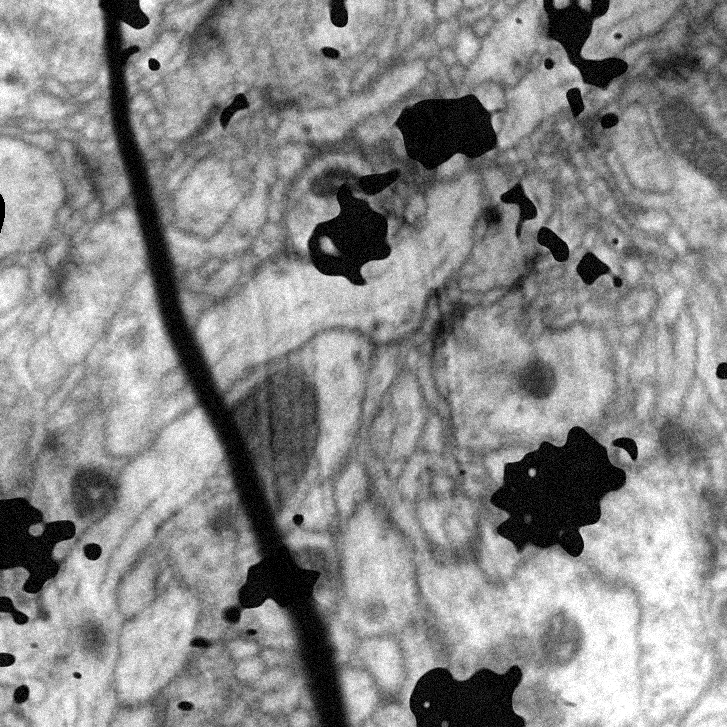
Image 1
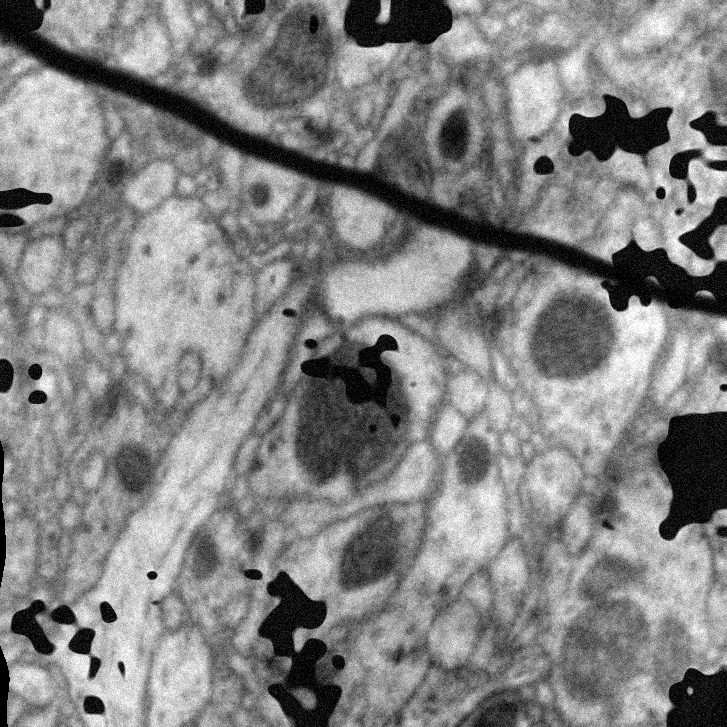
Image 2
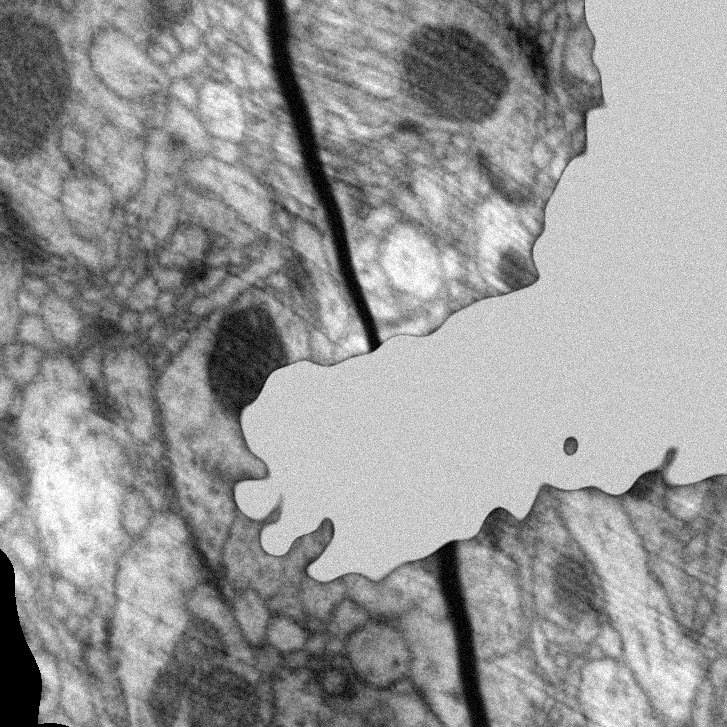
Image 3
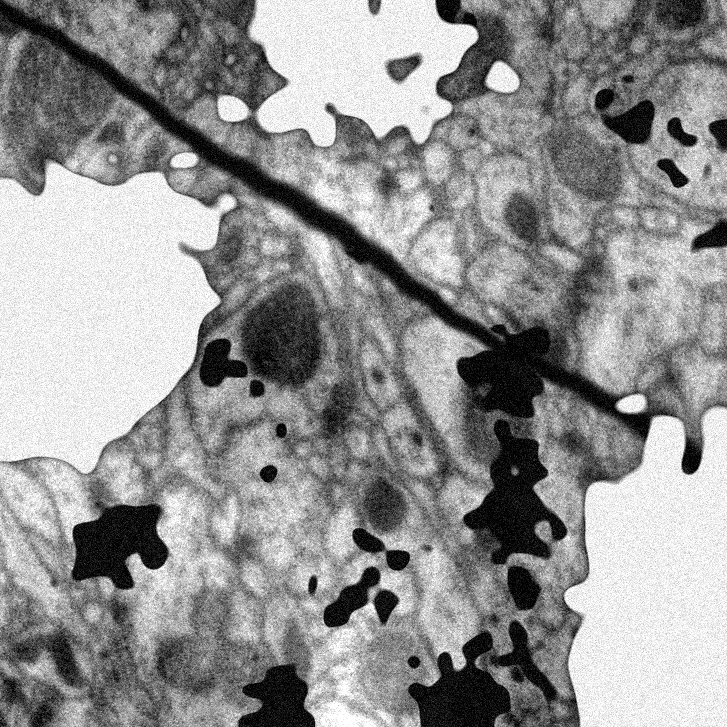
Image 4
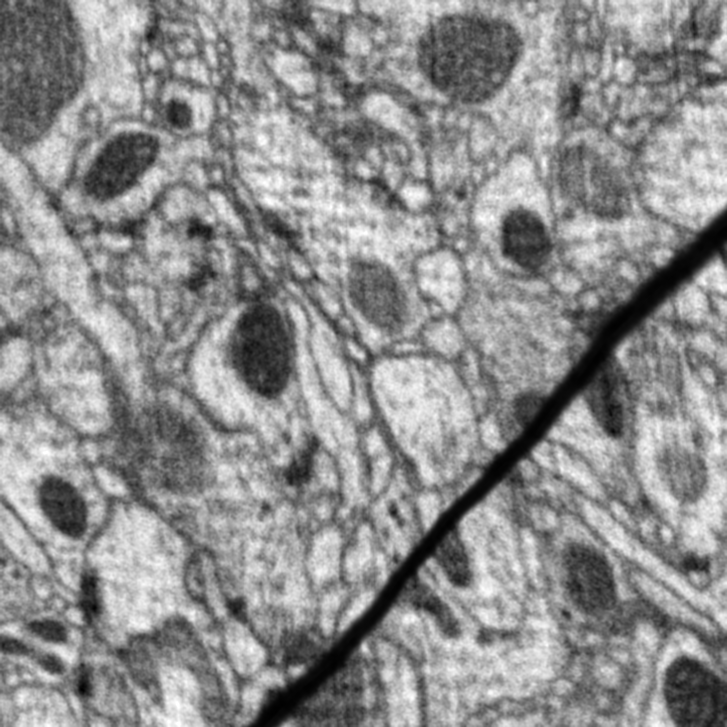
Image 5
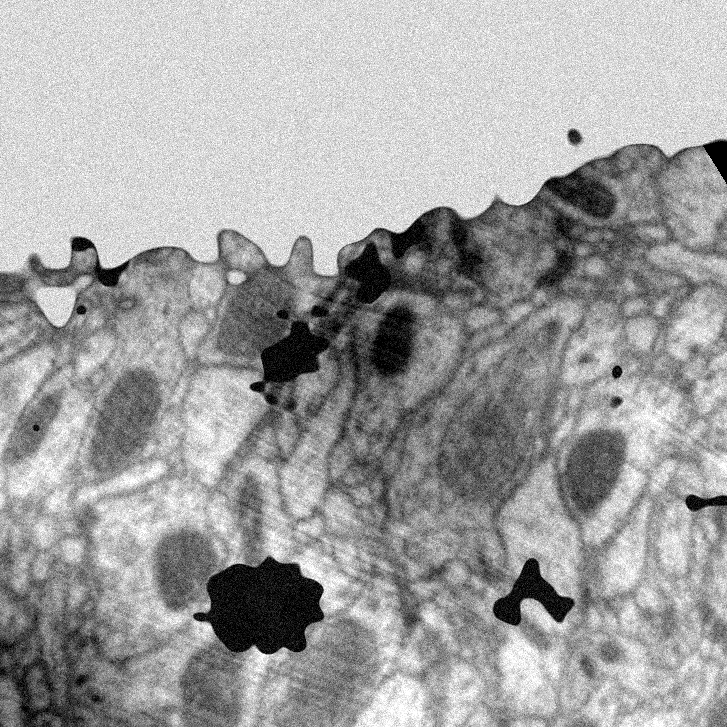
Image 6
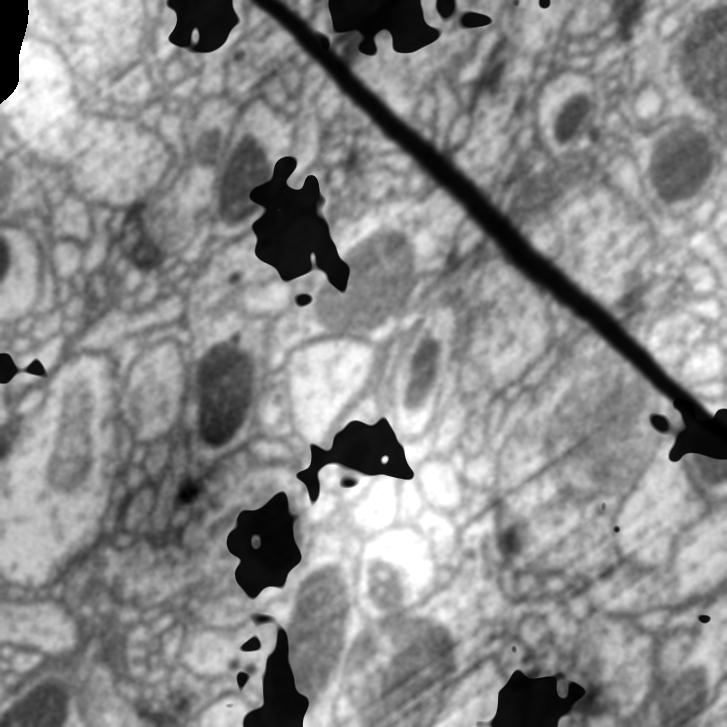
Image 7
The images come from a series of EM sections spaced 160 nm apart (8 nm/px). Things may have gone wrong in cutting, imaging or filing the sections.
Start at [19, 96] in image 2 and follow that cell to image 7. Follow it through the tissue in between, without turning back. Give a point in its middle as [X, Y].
[110, 161]

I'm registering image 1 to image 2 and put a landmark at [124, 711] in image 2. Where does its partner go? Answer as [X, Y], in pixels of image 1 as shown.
[81, 707]

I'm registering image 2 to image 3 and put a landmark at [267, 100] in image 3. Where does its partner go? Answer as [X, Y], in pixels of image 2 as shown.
[493, 63]

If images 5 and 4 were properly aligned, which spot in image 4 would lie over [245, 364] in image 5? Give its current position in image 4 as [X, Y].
[275, 335]

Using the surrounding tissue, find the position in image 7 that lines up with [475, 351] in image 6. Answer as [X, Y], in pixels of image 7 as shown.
[580, 350]

